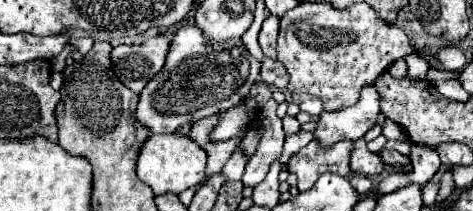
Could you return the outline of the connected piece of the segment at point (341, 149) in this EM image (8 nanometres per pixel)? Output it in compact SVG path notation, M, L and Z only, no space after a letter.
M312 140L300 152L292 154L288 160L288 172L296 174L298 190L304 192L304 190L312 188L314 182L324 172L332 172L332 174L350 178L354 174L348 164L350 148L352 148L352 142L348 142L348 140L332 144L328 148L320 148L318 140Z

